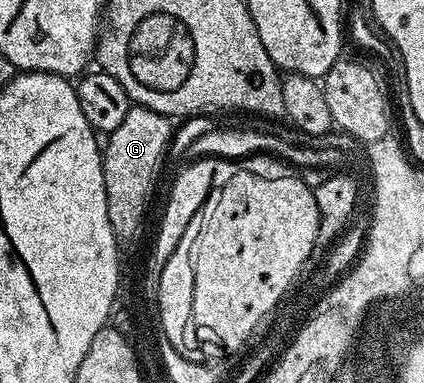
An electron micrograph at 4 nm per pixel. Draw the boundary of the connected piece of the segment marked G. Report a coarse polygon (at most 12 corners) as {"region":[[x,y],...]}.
{"region":[[131,106],[102,148],[108,222],[142,224],[171,117]]}

